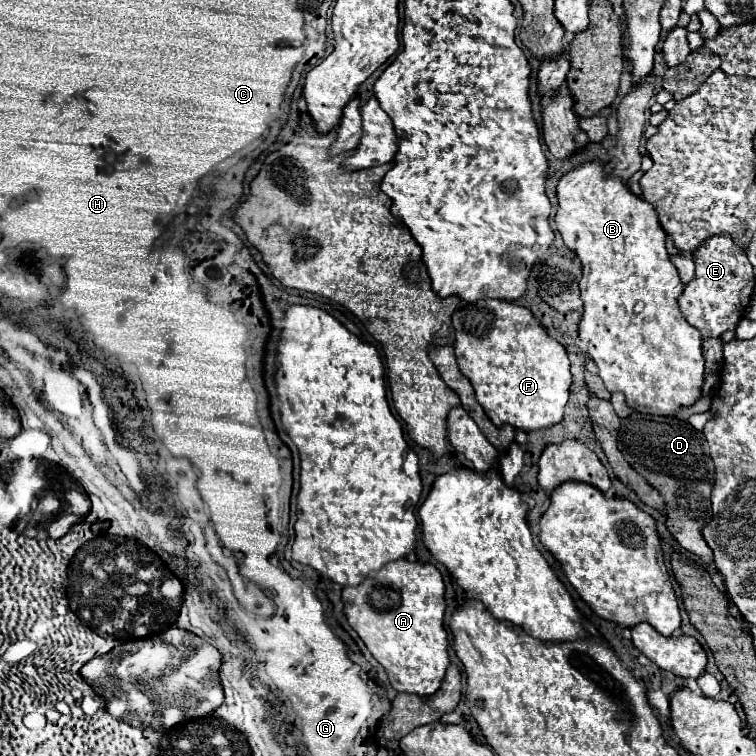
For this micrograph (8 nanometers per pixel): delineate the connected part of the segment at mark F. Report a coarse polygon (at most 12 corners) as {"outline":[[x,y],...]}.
{"outline":[[529,309],[455,311],[455,357],[495,427],[563,421],[567,351]]}

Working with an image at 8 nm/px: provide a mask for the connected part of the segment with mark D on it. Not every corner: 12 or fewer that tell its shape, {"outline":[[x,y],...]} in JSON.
{"outline":[[677,417],[621,419],[617,447],[665,499],[675,541],[711,565],[713,461]]}

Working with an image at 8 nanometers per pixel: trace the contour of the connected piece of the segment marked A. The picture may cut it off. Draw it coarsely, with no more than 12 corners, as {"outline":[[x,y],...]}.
{"outline":[[397,559],[343,589],[345,617],[399,693],[449,667],[445,585]]}

